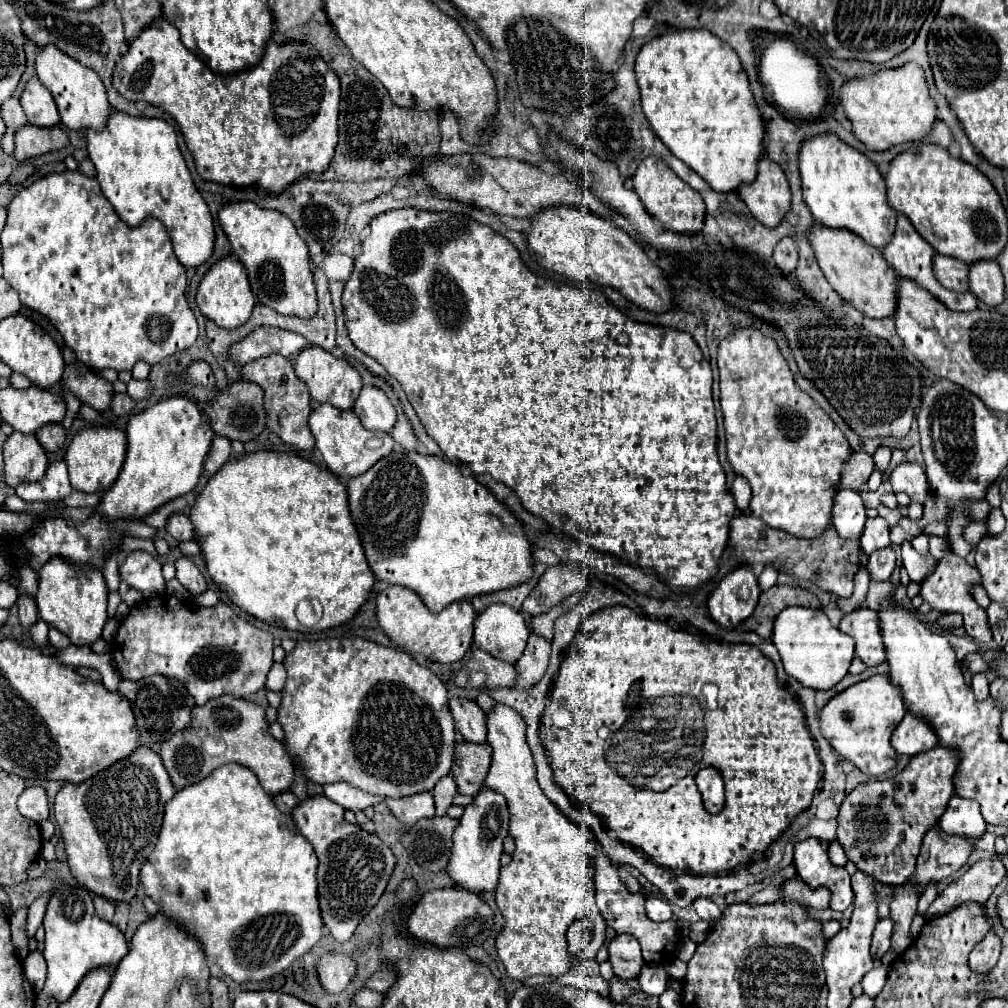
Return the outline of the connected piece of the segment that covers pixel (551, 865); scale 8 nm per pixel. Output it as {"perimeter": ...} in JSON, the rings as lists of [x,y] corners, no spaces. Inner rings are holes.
{"perimeter":[[[494,703],[492,711],[486,713],[486,725],[488,725],[488,743],[494,749],[492,765],[486,777],[486,787],[492,787],[494,791],[500,791],[506,797],[508,807],[510,807],[510,829],[508,831],[516,843],[512,861],[500,871],[498,889],[496,889],[496,903],[506,921],[504,931],[496,939],[498,957],[502,959],[512,979],[524,981],[534,975],[556,977],[556,975],[566,973],[572,961],[568,953],[566,931],[574,921],[588,919],[590,923],[594,923],[592,941],[578,955],[580,959],[594,959],[606,939],[606,923],[594,901],[594,883],[592,883],[592,851],[596,851],[594,835],[590,829],[564,817],[558,811],[558,807],[544,795],[540,785],[536,783],[536,769],[532,763],[532,753],[528,751],[528,745],[526,745],[526,735],[524,735],[526,723],[520,717],[520,713],[516,713],[510,705]]]}

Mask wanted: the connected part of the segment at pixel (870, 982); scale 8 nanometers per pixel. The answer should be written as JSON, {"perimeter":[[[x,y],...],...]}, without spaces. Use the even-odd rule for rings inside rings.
{"perimeter":[[[882,965],[882,967],[876,967],[872,969],[864,979],[862,979],[862,987],[864,987],[864,993],[868,997],[876,997],[884,983],[886,983],[886,975],[888,975],[888,965]]]}

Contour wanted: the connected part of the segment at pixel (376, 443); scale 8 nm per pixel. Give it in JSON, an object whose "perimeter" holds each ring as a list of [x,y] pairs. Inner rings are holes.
{"perimeter":[[[328,403],[312,409],[308,425],[316,439],[316,449],[322,453],[326,467],[338,477],[356,477],[366,473],[378,459],[388,455],[394,447],[394,439],[390,437],[390,433],[368,431],[362,427],[354,411],[342,411]]]}

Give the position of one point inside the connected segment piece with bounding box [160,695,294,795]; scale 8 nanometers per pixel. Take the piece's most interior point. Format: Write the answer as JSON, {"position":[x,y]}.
{"position":[240,724]}

